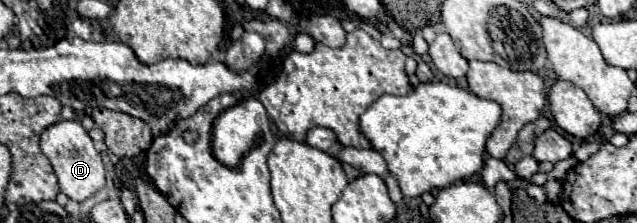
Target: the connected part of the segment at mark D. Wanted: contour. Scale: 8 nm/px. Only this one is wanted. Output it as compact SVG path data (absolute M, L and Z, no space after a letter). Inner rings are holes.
M61 119L59 123L53 123L51 127L47 127L41 135L39 141L41 153L49 159L53 173L57 175L59 181L59 189L75 199L75 201L85 201L89 199L93 193L97 193L99 189L105 187L105 167L103 167L103 159L97 153L97 149L93 147L91 137L87 135L87 131L81 127L81 123L77 121L65 121Z

